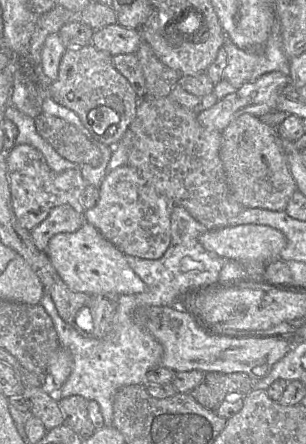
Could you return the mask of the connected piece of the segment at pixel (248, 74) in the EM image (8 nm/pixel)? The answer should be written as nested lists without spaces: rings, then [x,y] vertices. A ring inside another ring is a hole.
[[[278,19],[274,20],[267,41],[259,49],[239,48],[227,37],[223,47],[227,54],[227,65],[222,79],[236,89],[273,71],[290,75],[290,59],[283,50],[281,23]]]

